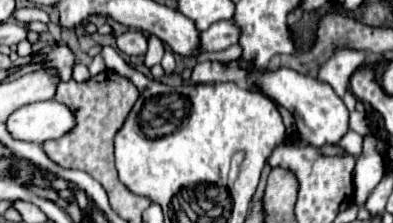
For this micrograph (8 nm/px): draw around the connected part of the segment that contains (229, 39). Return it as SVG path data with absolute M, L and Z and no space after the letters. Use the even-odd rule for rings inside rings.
M222 20L212 24L206 32L200 32L200 52L218 52L238 42L240 30L232 24L232 20Z

